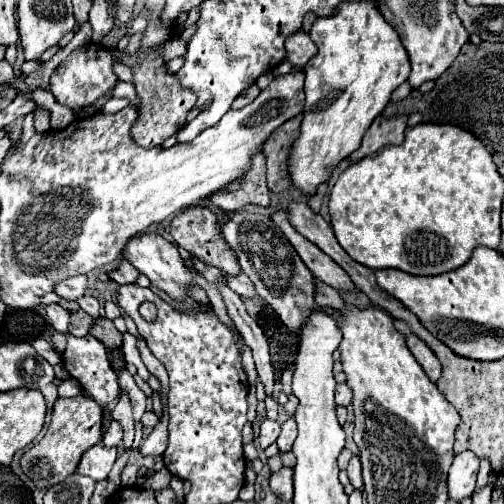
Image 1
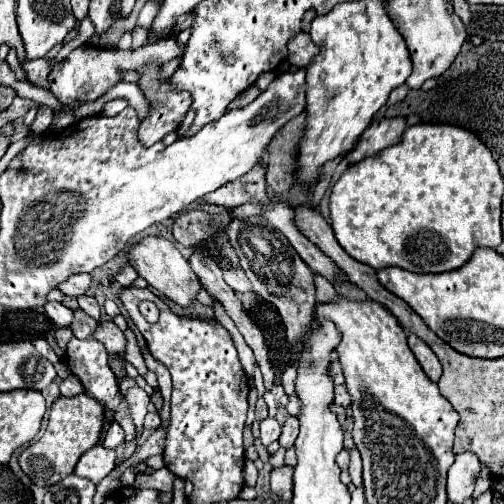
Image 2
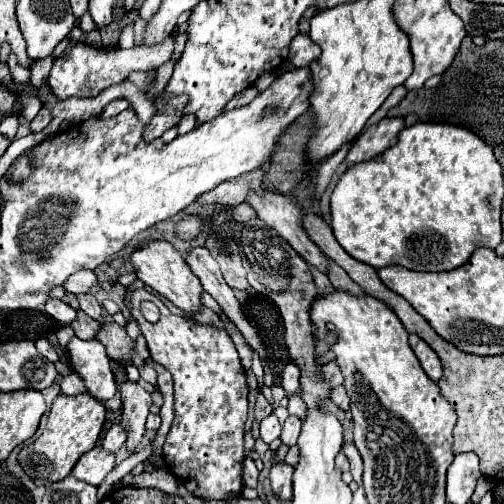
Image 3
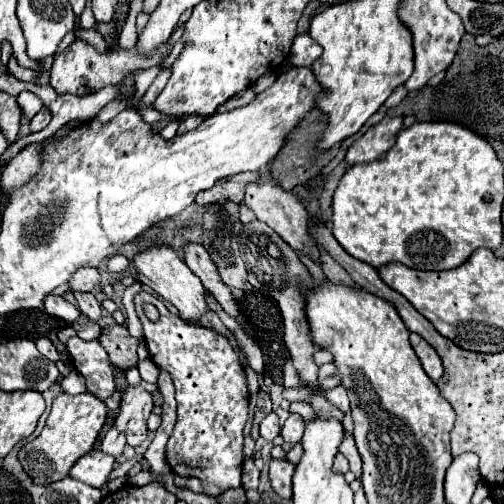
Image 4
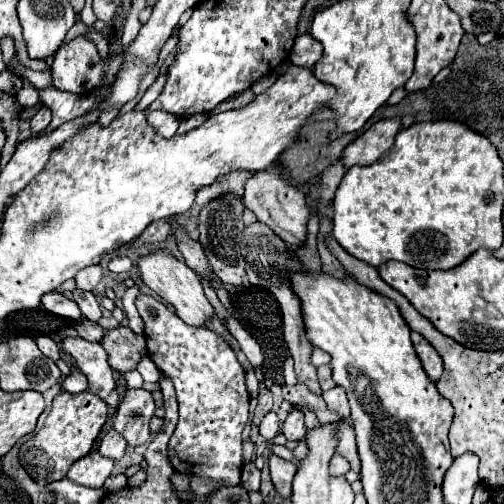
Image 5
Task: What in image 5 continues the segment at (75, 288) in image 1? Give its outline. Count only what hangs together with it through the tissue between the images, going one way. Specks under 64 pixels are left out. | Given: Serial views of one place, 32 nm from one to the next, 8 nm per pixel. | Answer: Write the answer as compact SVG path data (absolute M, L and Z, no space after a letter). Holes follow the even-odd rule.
M88 266L88 268L82 268L74 280L76 280L76 288L82 288L82 290L94 290L98 286L102 278L102 266Z

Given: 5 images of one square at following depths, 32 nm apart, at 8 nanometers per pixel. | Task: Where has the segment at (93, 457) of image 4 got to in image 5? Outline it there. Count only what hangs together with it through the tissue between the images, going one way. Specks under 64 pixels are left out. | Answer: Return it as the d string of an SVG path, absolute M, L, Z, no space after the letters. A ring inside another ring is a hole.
M90 452L70 466L68 478L80 486L102 488L104 480L112 474L112 466L114 466L112 460L100 456L98 452Z

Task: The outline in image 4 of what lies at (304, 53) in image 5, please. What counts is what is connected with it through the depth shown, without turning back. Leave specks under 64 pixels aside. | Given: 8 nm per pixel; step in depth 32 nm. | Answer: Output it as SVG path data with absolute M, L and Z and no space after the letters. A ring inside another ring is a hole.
M300 34L294 38L292 50L290 50L290 62L294 66L310 68L310 64L316 62L320 56L322 56L322 48L318 42L310 38L310 34Z

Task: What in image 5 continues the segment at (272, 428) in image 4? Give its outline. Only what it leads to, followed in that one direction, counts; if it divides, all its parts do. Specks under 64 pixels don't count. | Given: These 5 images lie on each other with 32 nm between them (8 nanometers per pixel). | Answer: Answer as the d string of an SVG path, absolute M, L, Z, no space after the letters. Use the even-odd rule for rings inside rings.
M268 412L260 424L260 434L264 438L274 438L276 432L280 430L280 422L278 422L278 414L276 412Z

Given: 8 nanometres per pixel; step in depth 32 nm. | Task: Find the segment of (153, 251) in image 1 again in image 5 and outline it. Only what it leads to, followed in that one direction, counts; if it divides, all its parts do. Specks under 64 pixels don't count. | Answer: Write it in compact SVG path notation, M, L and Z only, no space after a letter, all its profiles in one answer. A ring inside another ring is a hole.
M156 252L156 254L140 258L138 266L140 266L140 272L142 272L144 284L148 288L152 288L164 302L174 306L180 320L184 320L192 328L206 328L206 322L210 322L212 316L214 316L214 308L206 300L198 276L184 262L176 260L168 252Z

